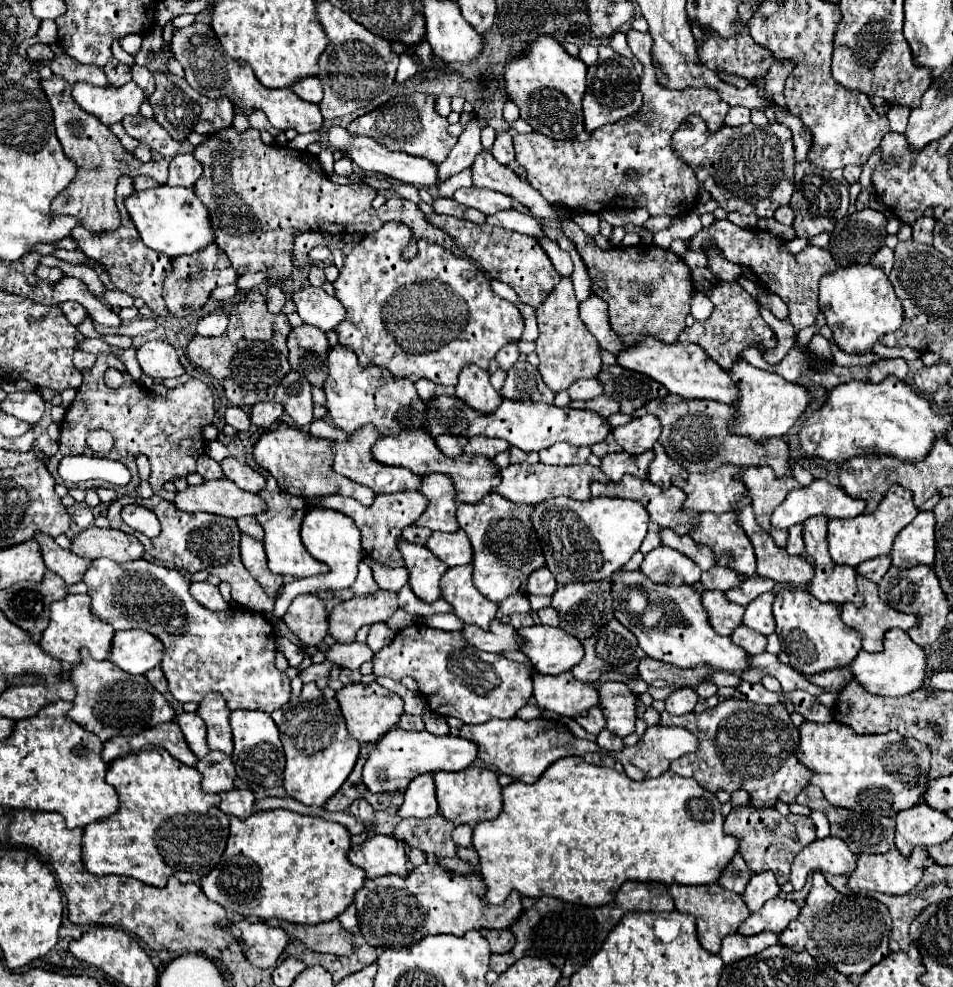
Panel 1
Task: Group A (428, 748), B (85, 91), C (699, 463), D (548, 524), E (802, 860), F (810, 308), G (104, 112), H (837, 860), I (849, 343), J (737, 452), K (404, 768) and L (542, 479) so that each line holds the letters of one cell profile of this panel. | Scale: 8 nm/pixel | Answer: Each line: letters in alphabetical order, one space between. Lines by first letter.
A K
B G
C J
D
E H
F
I
L

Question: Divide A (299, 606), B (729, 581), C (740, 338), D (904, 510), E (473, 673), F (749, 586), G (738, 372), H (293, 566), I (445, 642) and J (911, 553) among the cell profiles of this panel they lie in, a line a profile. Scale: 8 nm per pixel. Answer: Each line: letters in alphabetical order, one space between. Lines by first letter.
A
B
C
D
E I
F
G
H
J

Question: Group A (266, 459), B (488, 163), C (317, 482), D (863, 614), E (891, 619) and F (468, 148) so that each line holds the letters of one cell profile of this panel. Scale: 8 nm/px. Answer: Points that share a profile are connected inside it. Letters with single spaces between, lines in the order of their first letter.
A C
B
D E
F

